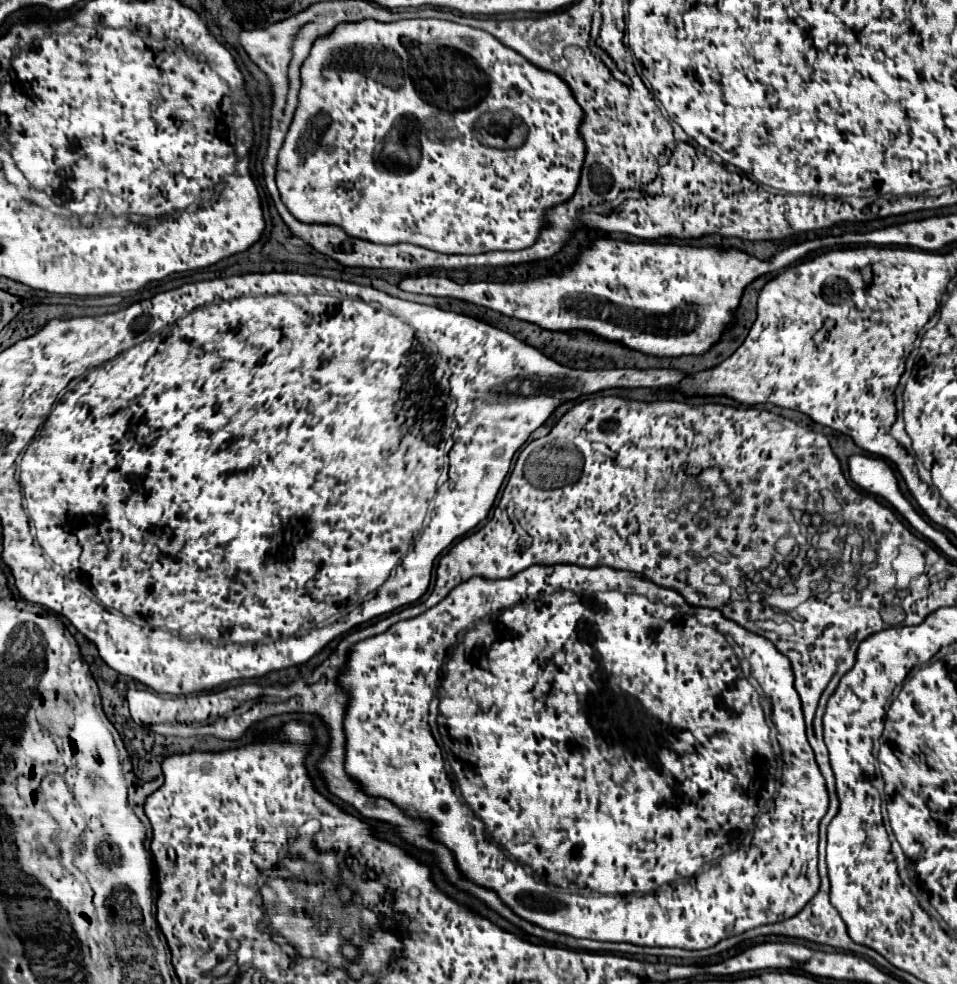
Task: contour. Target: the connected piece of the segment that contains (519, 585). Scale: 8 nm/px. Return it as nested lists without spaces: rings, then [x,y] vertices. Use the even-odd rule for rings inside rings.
[[[532,565],[532,567],[530,567],[530,569],[524,569],[524,571],[520,571],[520,573],[516,573],[516,575],[514,575],[514,577],[510,577],[510,579],[484,579],[484,577],[472,577],[472,579],[470,579],[470,581],[464,581],[464,583],[460,583],[460,585],[458,585],[458,587],[454,587],[454,589],[452,589],[452,591],[450,591],[450,593],[448,593],[448,595],[446,595],[446,597],[444,597],[444,599],[442,599],[442,601],[440,601],[440,603],[438,603],[438,605],[436,605],[436,607],[432,607],[432,609],[428,609],[428,611],[426,611],[426,613],[422,613],[422,615],[418,615],[418,617],[414,617],[414,619],[408,619],[408,621],[400,621],[400,623],[396,623],[396,625],[392,625],[392,627],[390,627],[390,629],[388,629],[388,631],[384,631],[384,633],[380,633],[380,635],[374,635],[374,637],[368,637],[368,639],[364,639],[364,641],[360,641],[360,643],[356,643],[356,645],[352,645],[352,647],[350,647],[350,651],[348,651],[348,655],[346,655],[346,665],[344,665],[344,669],[340,669],[340,673],[338,673],[338,675],[340,675],[340,677],[338,677],[338,685],[340,685],[340,687],[342,687],[342,689],[344,689],[344,693],[348,693],[348,703],[346,703],[346,713],[344,713],[344,721],[342,721],[342,723],[344,723],[344,735],[346,735],[346,759],[344,759],[344,771],[346,771],[346,775],[348,775],[348,777],[350,777],[350,779],[352,779],[352,781],[358,781],[358,783],[360,783],[360,785],[362,785],[362,791],[364,791],[364,795],[368,795],[368,797],[382,797],[382,799],[388,799],[388,801],[390,801],[390,803],[394,803],[394,805],[396,805],[396,807],[398,807],[398,809],[402,809],[402,811],[404,811],[404,815],[406,815],[406,817],[410,817],[410,819],[420,819],[420,821],[426,821],[426,823],[430,823],[430,837],[432,837],[432,839],[434,839],[434,841],[438,841],[438,843],[442,843],[442,845],[444,845],[444,847],[448,847],[448,849],[450,849],[450,853],[452,853],[452,857],[454,857],[454,861],[456,861],[456,867],[458,867],[458,871],[460,871],[460,873],[462,873],[462,877],[464,877],[464,879],[468,879],[468,881],[472,881],[472,883],[474,883],[474,885],[480,885],[480,887],[484,887],[484,889],[490,889],[490,891],[494,891],[494,893],[496,893],[496,895],[498,895],[498,897],[500,897],[500,901],[502,901],[502,903],[504,903],[504,905],[506,905],[506,907],[510,907],[510,909],[512,909],[512,911],[514,911],[514,913],[516,913],[516,915],[518,915],[518,917],[522,917],[522,919],[524,919],[524,921],[528,921],[528,923],[534,923],[534,925],[538,925],[538,927],[542,927],[542,929],[548,929],[548,931],[556,931],[556,933],[564,933],[564,935],[570,935],[570,937],[576,937],[576,939],[596,939],[596,941],[614,941],[614,943],[632,943],[632,945],[644,945],[644,947],[678,947],[678,949],[696,949],[696,951],[700,951],[700,949],[708,949],[708,947],[712,947],[712,945],[716,945],[716,943],[718,943],[718,941],[722,941],[722,939],[728,939],[728,937],[732,937],[732,935],[740,935],[740,933],[744,933],[744,931],[748,931],[748,929],[754,929],[754,927],[760,927],[760,925],[768,925],[768,923],[778,923],[778,921],[784,921],[784,919],[790,919],[790,917],[792,917],[792,915],[796,915],[796,913],[798,913],[798,911],[802,911],[802,907],[804,907],[804,905],[806,905],[806,903],[808,903],[808,901],[810,901],[810,899],[812,899],[812,897],[814,897],[814,895],[816,895],[816,893],[818,893],[818,889],[820,889],[820,877],[818,877],[818,825],[820,825],[820,821],[822,821],[822,817],[824,817],[824,815],[826,815],[826,811],[828,811],[828,791],[826,791],[826,783],[824,783],[824,777],[822,777],[822,773],[820,773],[820,769],[818,769],[818,763],[816,763],[816,759],[814,759],[814,753],[812,753],[812,747],[810,747],[810,745],[808,745],[808,739],[806,739],[806,731],[804,731],[804,715],[802,715],[802,709],[800,709],[800,699],[798,699],[798,693],[796,693],[796,689],[794,689],[794,673],[792,673],[792,667],[790,667],[790,661],[788,661],[788,657],[784,657],[784,655],[782,655],[782,653],[780,653],[780,651],[778,651],[778,649],[776,649],[776,647],[774,647],[774,645],[772,645],[772,643],[770,643],[770,641],[768,641],[768,639],[766,639],[766,637],[762,637],[762,635],[758,635],[758,633],[752,633],[752,631],[748,631],[748,629],[744,629],[744,627],[742,627],[742,625],[738,625],[738,623],[734,623],[734,621],[730,621],[730,619],[726,619],[726,617],[724,617],[724,615],[722,615],[722,611],[718,611],[718,609],[708,609],[708,607],[692,607],[692,605],[688,605],[688,603],[686,603],[686,601],[684,601],[684,597],[672,597],[672,593],[668,593],[668,605],[664,605],[664,603],[660,603],[660,601],[652,601],[652,599],[648,599],[648,597],[646,597],[646,595],[642,595],[642,593],[640,593],[640,589],[636,589],[636,577],[632,577],[632,573],[630,573],[630,571],[618,571],[618,569],[612,569],[612,567],[592,567],[592,569],[584,569],[584,567],[578,567],[578,565]],[[584,579],[590,579],[590,591],[596,591],[596,593],[580,593],[580,591],[582,591],[582,587],[578,587],[578,583],[580,583],[580,581],[584,581]],[[724,635],[730,635],[730,637],[732,637],[732,639],[734,639],[734,641],[736,641],[736,643],[738,643],[738,645],[740,645],[740,647],[742,647],[742,651],[744,651],[744,655],[746,655],[746,657],[748,657],[748,661],[750,661],[750,665],[752,665],[752,677],[754,677],[754,679],[756,679],[756,681],[758,681],[758,683],[760,683],[760,685],[762,685],[762,689],[764,689],[764,691],[766,691],[766,693],[768,693],[768,697],[770,697],[770,701],[772,701],[772,721],[774,721],[774,725],[776,725],[776,731],[778,731],[778,743],[780,743],[780,757],[784,757],[784,779],[782,779],[782,787],[780,787],[780,793],[778,793],[778,795],[776,795],[776,801],[772,801],[772,807],[770,807],[770,809],[768,809],[768,813],[762,813],[762,815],[760,815],[760,819],[758,819],[758,829],[752,829],[752,827],[754,827],[754,817],[756,817],[756,815],[758,815],[758,813],[760,813],[760,797],[762,797],[762,795],[770,795],[770,791],[772,791],[772,785],[774,785],[774,787],[776,787],[776,783],[778,783],[778,777],[770,777],[770,767],[772,767],[772,765],[774,765],[774,761],[772,761],[772,759],[774,759],[774,751],[772,751],[772,743],[770,743],[770,727],[768,727],[768,723],[766,723],[766,715],[764,715],[764,709],[762,709],[762,705],[760,705],[760,695],[758,695],[758,691],[756,691],[756,689],[754,689],[754,687],[752,687],[752,685],[750,685],[750,681],[748,681],[748,679],[746,679],[746,677],[744,677],[744,675],[742,675],[742,667],[740,667],[740,661],[738,661],[738,655],[736,655],[736,653],[734,653],[734,649],[732,649],[732,645],[730,645],[730,643],[728,643],[728,641],[726,641],[726,637],[724,637]],[[450,645],[454,645],[454,647],[452,647],[452,651],[450,651],[450,653],[448,653],[448,657],[446,657],[446,649],[448,649],[448,647],[450,647]],[[444,657],[446,657],[446,665],[444,665],[444,675],[442,675],[442,681],[440,681],[440,689],[438,689],[438,669],[440,669],[440,665],[442,665],[442,661],[444,661]],[[552,669],[558,669],[558,677],[556,677],[556,679],[558,679],[558,691],[556,691],[556,685],[552,685],[552,683],[556,683],[556,681],[554,681],[554,677],[552,677],[552,675],[554,675],[554,673],[556,673],[556,671],[552,671]],[[436,693],[438,693],[438,697],[440,697],[440,705],[438,705],[438,717],[436,717],[436,723],[438,723],[438,729],[440,729],[440,735],[442,735],[442,743],[440,743],[440,745],[442,745],[442,751],[444,751],[444,759],[446,759],[446,763],[448,763],[448,767],[450,767],[450,775],[452,775],[452,779],[454,779],[454,783],[456,783],[456,785],[458,785],[458,789],[460,789],[460,793],[462,793],[462,799],[464,799],[464,801],[460,801],[460,797],[458,797],[458,795],[456,795],[456,791],[454,791],[454,787],[452,787],[452,779],[450,779],[450,777],[448,777],[448,775],[446,775],[446,769],[444,769],[444,759],[442,759],[442,751],[440,751],[440,747],[438,747],[438,743],[436,743],[436,741],[434,741],[434,737],[432,737],[432,733],[430,733],[430,727],[428,727],[428,705],[430,705],[430,701],[432,701],[432,697],[434,697],[434,695],[436,695]],[[464,803],[466,803],[466,805],[468,805],[468,807],[470,807],[470,809],[472,809],[472,813],[474,813],[474,815],[476,815],[476,817],[478,817],[478,819],[480,819],[480,821],[482,821],[482,823],[484,823],[484,825],[480,825],[480,821],[476,821],[476,817],[472,817],[472,813],[468,813],[468,809],[464,809]],[[484,827],[486,827],[486,829],[488,829],[488,837],[490,837],[490,841],[494,841],[494,843],[500,843],[500,845],[502,845],[502,847],[504,847],[504,849],[506,849],[506,851],[508,851],[508,855],[510,855],[510,857],[512,857],[512,859],[514,859],[514,861],[516,861],[516,863],[522,863],[522,865],[514,865],[514,861],[510,861],[510,859],[508,859],[508,857],[506,857],[506,855],[504,855],[504,853],[502,853],[502,851],[500,851],[500,849],[498,849],[498,847],[496,847],[496,845],[494,845],[494,843],[490,843],[490,841],[484,841]],[[734,851],[740,851],[740,859],[732,859],[732,857],[730,857],[730,859],[726,859],[726,855],[730,855],[730,853],[734,853]]]

